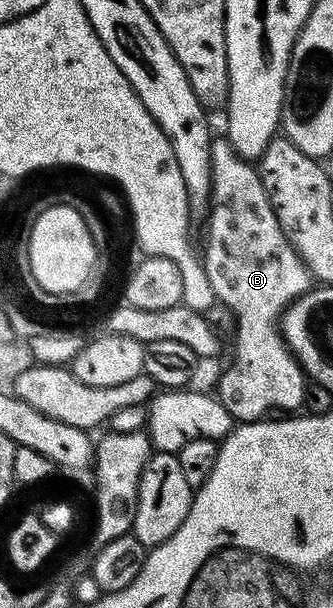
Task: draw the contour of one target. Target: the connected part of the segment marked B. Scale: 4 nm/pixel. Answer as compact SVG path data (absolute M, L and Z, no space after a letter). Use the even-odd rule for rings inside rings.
M213 139L210 146L210 178L212 192L208 195L208 233L204 236L204 276L208 279L207 287L216 296L219 303L230 309L233 317L244 320L260 320L260 324L240 324L236 328L236 353L232 356L232 365L220 376L218 398L226 410L230 410L233 421L255 422L267 417L275 408L285 408L285 413L292 414L304 400L304 370L295 356L289 351L279 331L272 332L274 318L279 317L293 300L304 295L310 288L308 269L300 261L300 256L286 238L272 204L268 200L268 191L260 181L259 171L249 161L244 160L234 151L227 139Z

